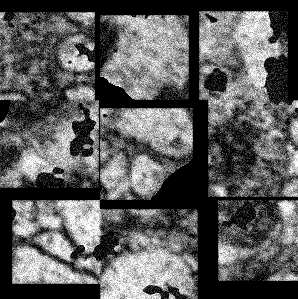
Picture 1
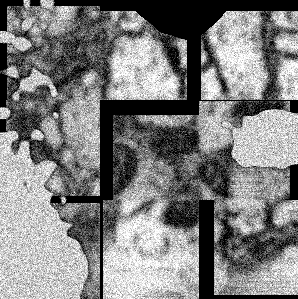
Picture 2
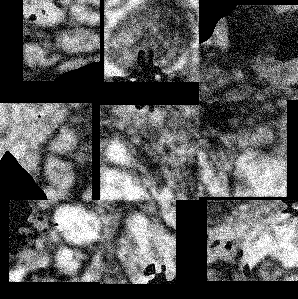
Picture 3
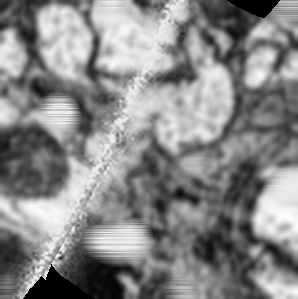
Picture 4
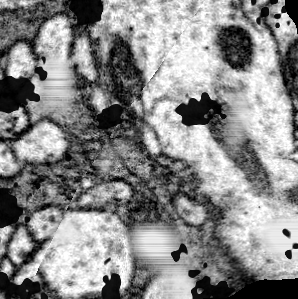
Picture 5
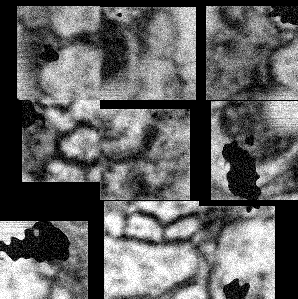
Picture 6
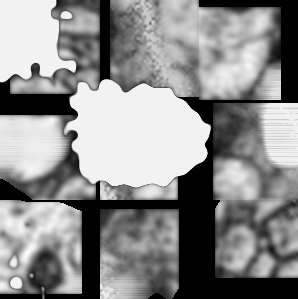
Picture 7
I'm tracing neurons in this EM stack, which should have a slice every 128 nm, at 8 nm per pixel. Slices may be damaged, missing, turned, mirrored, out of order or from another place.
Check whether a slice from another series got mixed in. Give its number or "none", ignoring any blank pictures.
none

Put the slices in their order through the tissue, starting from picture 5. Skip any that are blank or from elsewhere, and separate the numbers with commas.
5, 7, 2, 1, 6, 3, 4

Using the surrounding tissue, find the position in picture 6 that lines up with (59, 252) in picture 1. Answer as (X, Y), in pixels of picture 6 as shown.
(146, 224)

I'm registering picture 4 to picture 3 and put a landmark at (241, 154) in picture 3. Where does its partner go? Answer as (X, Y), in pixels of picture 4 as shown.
(95, 78)

